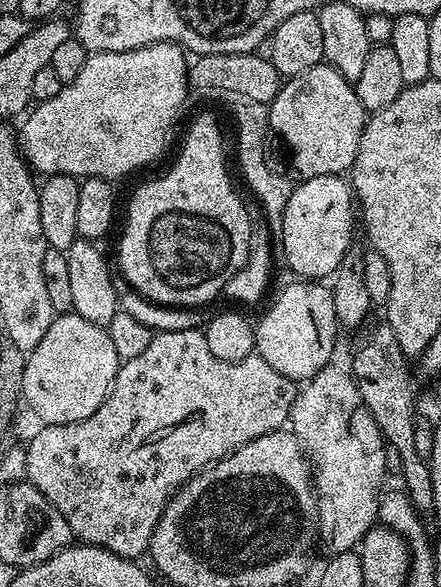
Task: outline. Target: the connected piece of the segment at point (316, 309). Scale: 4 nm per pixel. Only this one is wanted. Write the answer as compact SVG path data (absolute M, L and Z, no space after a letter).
M295 279L279 293L279 298L263 313L255 325L255 353L269 363L273 371L281 371L289 380L306 383L317 371L332 364L335 336L341 326L335 319L333 295L326 284L315 279Z

